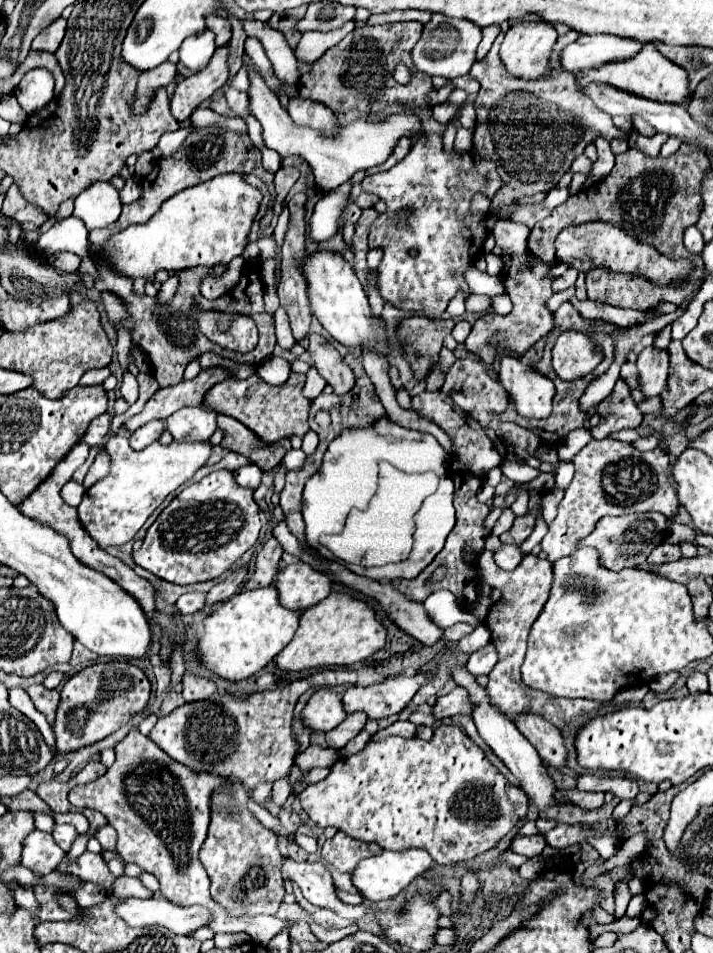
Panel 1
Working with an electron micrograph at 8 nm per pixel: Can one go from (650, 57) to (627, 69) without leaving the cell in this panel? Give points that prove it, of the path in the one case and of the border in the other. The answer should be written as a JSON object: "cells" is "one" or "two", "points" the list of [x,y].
{"cells":"one","points":[[638,64]]}

